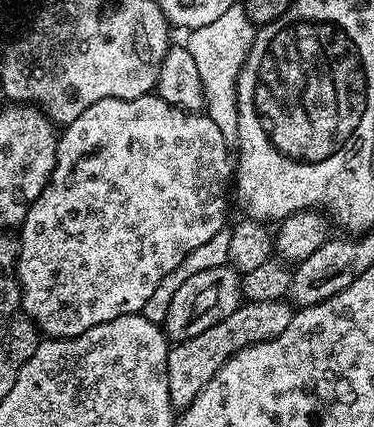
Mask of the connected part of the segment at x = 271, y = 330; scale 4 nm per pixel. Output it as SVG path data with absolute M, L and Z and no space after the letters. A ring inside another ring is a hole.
M285 300L246 301L236 311L232 311L232 315L222 317L212 327L208 327L208 331L200 331L200 335L192 339L177 342L168 355L168 393L175 410L181 411L189 407L232 355L236 355L244 347L280 335L294 315L295 310Z

